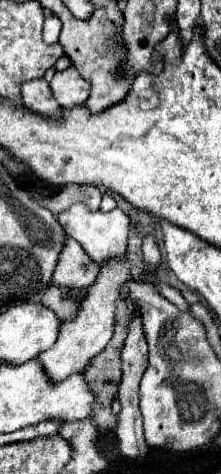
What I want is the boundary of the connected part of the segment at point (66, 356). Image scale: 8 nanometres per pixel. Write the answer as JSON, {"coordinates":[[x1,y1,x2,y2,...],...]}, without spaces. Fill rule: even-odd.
{"coordinates":[[125,255,123,259,109,259,103,263,97,281,91,285,91,291,87,293,87,299,83,299,79,313,75,319,69,319,61,323,61,331,53,347,43,351,39,355,47,375,57,383,59,379,67,379,67,375,85,369,85,365,105,349,109,339,113,337,115,331,115,301,121,299,121,287,133,277,131,273,131,261]]}

